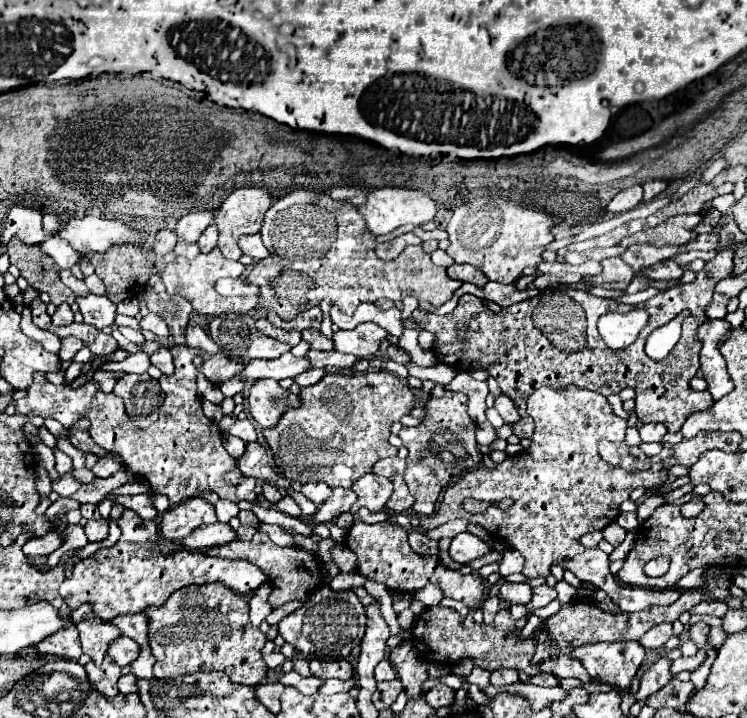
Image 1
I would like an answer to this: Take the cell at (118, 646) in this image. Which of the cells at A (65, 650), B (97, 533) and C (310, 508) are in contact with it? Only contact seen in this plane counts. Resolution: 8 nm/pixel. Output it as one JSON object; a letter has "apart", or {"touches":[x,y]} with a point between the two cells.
{"A":"apart","B":"apart","C":"apart"}

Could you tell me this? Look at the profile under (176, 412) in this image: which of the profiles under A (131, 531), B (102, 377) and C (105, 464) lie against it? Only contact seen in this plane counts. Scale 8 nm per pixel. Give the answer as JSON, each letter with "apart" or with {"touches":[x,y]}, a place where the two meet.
{"A":"apart","B":{"touches":[99,388]},"C":{"touches":[119,455]}}

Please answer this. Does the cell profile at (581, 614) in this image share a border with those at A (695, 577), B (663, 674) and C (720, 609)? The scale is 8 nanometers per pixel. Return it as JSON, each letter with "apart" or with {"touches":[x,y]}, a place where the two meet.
{"A":{"touches":[692,588]},"B":"apart","C":{"touches":[698,603]}}

